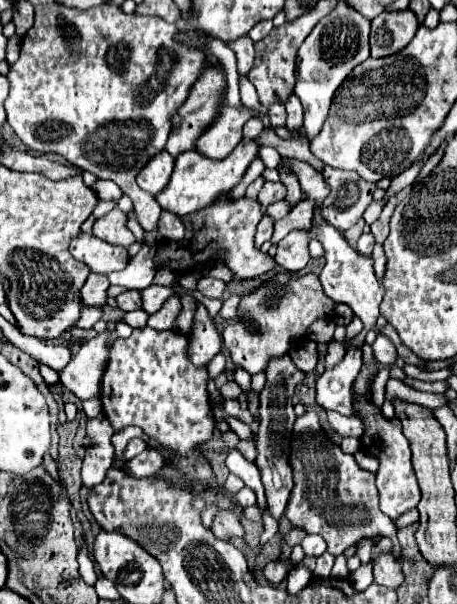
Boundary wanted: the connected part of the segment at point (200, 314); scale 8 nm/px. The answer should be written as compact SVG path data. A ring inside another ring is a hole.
M199 304L194 315L194 325L188 333L188 359L196 367L206 367L210 359L220 351L222 339L214 325L214 319L208 315L206 307Z

